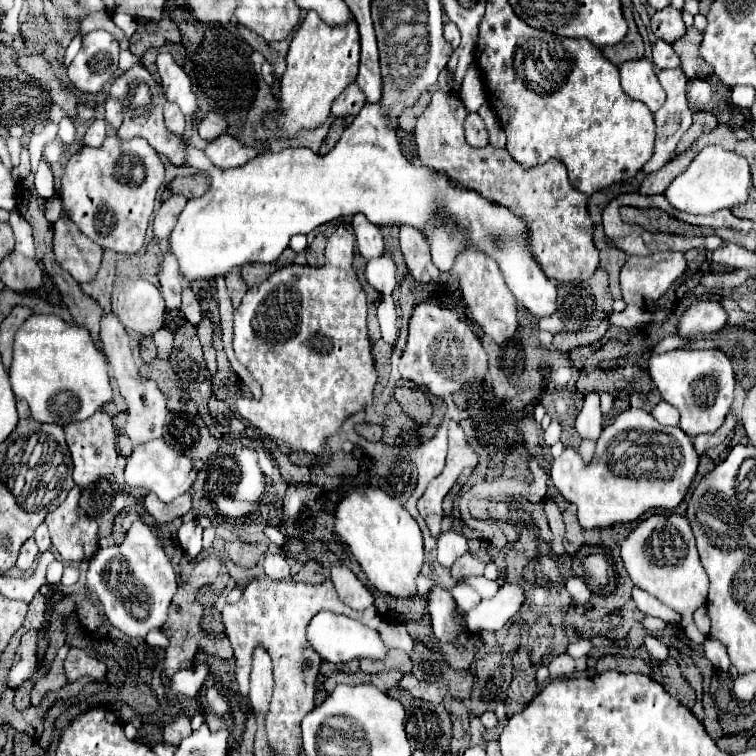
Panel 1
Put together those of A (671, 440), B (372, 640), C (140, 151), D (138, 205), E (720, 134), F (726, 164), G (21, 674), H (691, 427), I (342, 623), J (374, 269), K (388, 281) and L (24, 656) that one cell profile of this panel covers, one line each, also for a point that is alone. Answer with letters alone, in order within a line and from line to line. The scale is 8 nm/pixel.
A
B I
C D
E
F
G L
H
J K

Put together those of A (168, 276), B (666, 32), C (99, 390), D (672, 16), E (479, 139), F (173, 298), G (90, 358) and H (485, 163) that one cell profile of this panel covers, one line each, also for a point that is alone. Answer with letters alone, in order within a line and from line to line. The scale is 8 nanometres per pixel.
A F
B D
C G
E
H

